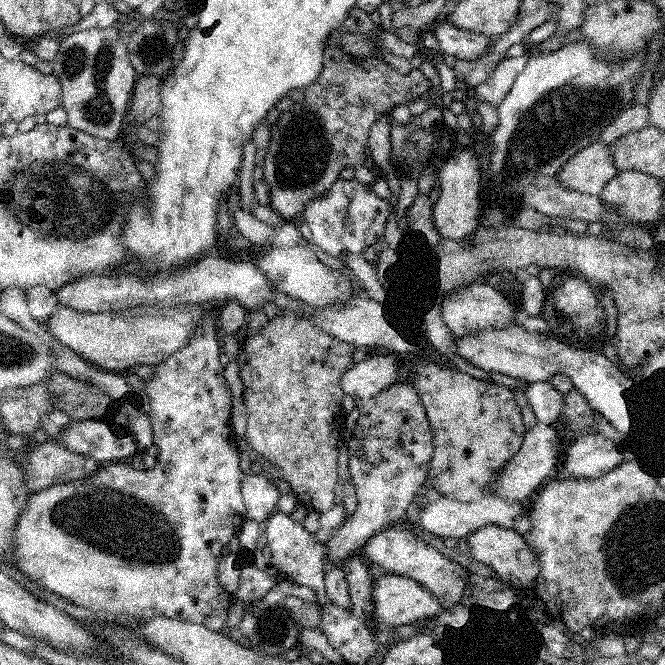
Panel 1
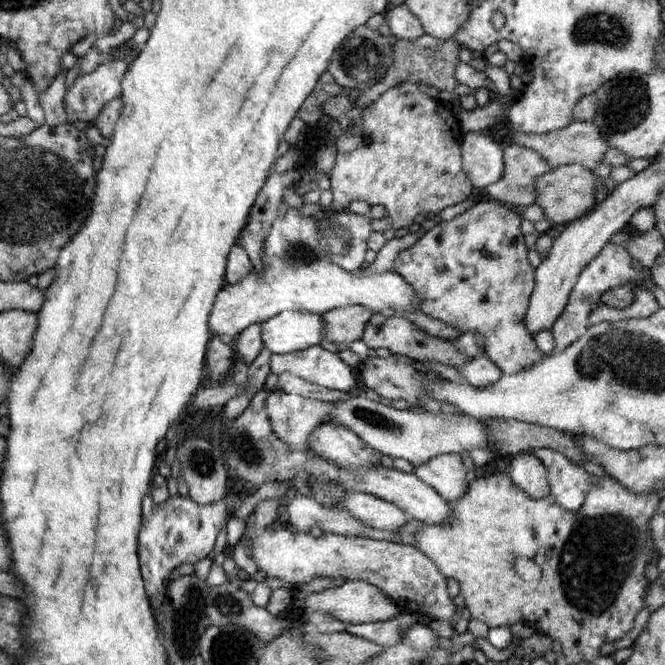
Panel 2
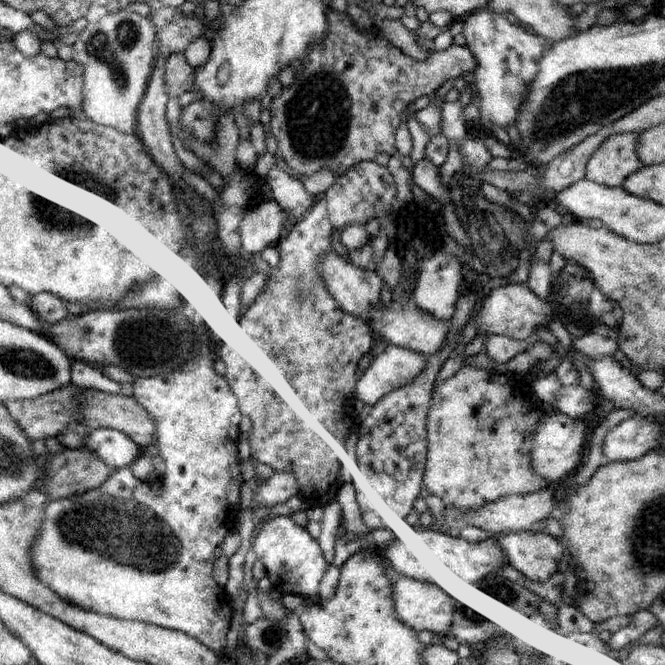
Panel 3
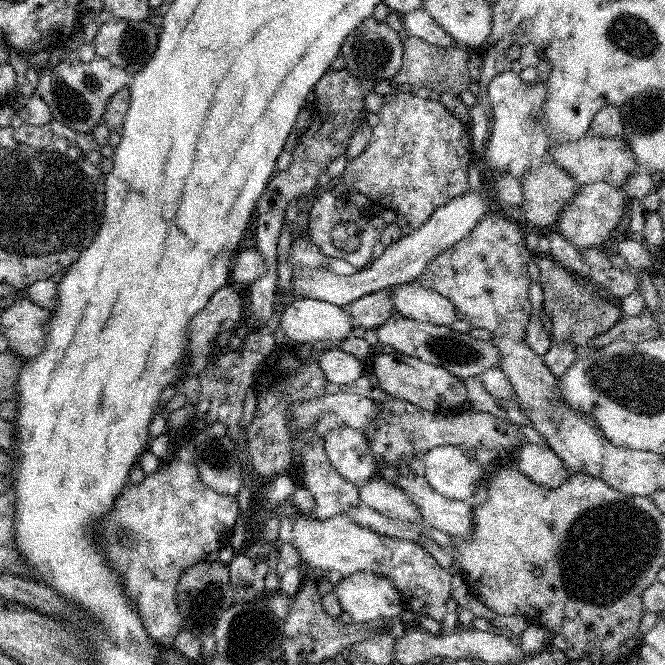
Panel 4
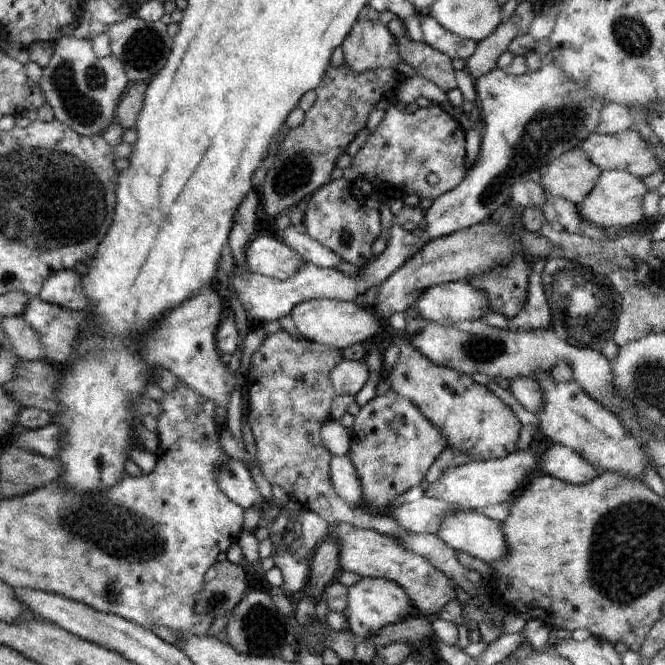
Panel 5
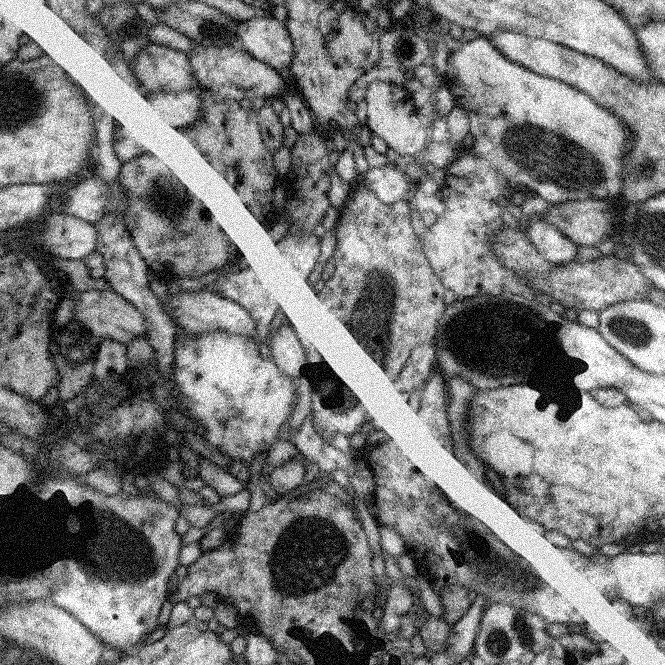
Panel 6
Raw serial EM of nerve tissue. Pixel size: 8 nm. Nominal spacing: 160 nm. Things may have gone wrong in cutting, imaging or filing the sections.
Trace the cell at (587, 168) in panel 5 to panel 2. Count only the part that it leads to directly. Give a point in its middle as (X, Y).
(522, 168)

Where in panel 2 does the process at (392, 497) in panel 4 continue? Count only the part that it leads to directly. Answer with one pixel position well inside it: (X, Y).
(377, 513)

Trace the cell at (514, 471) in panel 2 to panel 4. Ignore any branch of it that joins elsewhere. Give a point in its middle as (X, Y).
(541, 464)

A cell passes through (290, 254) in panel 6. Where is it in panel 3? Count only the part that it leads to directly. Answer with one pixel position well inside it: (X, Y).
(395, 367)

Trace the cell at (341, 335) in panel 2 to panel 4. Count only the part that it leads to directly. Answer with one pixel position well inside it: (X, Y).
(371, 311)

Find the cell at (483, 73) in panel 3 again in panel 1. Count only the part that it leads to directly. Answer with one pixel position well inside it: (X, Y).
(465, 45)

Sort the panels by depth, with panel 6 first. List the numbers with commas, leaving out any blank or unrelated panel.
6, 3, 1, 5, 4, 2

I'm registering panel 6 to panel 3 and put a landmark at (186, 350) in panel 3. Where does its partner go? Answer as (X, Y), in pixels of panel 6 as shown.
(482, 326)

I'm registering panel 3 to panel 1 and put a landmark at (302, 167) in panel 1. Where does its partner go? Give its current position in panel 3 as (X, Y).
(315, 153)

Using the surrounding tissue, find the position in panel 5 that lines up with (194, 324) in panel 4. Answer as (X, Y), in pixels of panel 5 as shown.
(191, 326)

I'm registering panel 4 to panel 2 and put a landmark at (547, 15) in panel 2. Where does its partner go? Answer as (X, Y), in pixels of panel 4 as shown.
(555, 20)

